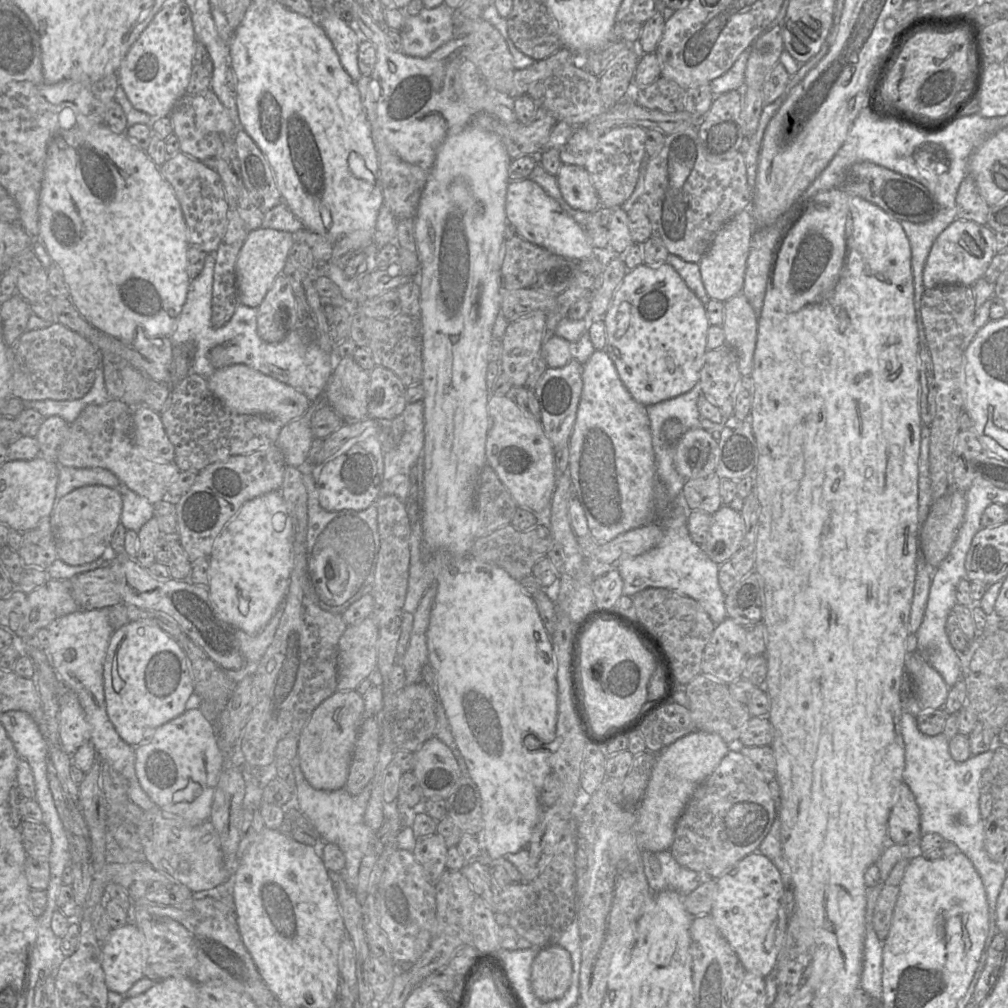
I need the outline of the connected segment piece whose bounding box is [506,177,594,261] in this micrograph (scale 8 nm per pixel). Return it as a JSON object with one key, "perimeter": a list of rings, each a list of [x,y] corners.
{"perimeter":[[[530,177],[510,180],[506,195],[506,217],[517,228],[517,234],[552,254],[581,261],[593,253],[594,247],[586,230]]]}

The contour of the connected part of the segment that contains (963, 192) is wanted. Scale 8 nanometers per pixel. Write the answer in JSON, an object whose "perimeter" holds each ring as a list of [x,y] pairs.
{"perimeter":[[[969,173],[959,185],[955,205],[957,218],[987,224],[990,206],[978,193],[974,179]]]}

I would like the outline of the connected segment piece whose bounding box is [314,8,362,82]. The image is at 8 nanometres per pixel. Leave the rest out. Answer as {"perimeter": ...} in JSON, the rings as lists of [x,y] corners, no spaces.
{"perimeter":[[[325,8],[321,12],[314,12],[314,17],[331,41],[341,65],[357,82],[362,76],[357,61],[359,32],[353,25],[329,13]]]}

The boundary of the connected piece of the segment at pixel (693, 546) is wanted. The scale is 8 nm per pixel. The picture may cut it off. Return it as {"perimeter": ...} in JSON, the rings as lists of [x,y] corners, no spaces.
{"perimeter":[[[681,494],[681,498],[674,502],[673,507],[668,510],[667,513],[658,513],[655,521],[658,521],[664,530],[664,536],[661,542],[648,552],[623,561],[618,568],[618,571],[624,582],[623,595],[632,597],[635,594],[650,587],[666,588],[695,599],[707,612],[715,625],[717,625],[728,617],[725,607],[725,594],[721,590],[718,581],[720,565],[711,560],[702,550],[700,545],[691,539],[687,528],[687,518],[689,511],[690,510],[686,506]]]}

